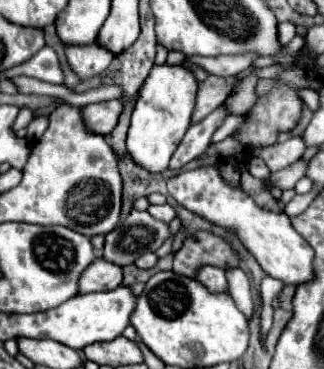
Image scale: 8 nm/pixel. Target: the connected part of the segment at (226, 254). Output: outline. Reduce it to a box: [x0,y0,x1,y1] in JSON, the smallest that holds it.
[172,230,240,278]

